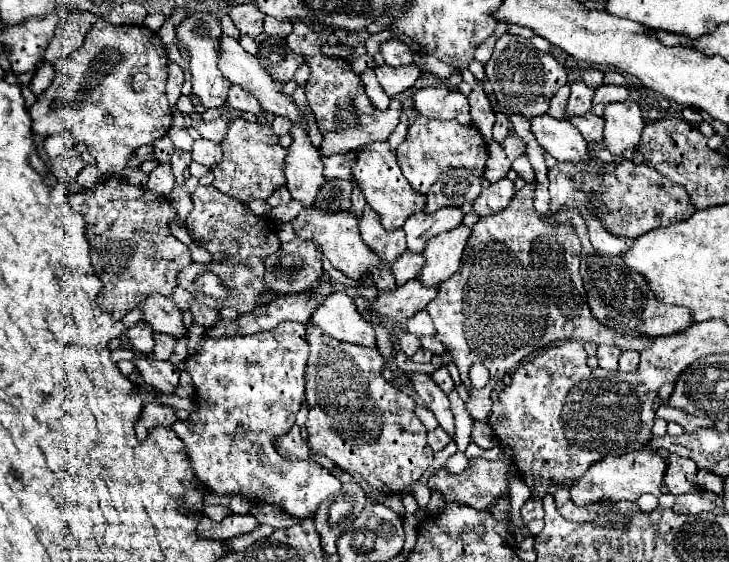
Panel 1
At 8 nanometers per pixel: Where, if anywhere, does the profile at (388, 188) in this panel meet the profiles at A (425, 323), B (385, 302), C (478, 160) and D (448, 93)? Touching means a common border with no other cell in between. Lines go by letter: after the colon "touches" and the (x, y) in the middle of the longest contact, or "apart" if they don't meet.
A: apart
B: apart
C: touches (404, 175)
D: apart

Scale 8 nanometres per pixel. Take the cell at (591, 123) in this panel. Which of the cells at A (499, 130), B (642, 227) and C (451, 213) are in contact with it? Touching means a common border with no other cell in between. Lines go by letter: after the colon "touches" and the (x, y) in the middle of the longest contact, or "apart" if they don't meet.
A: apart
B: touches (595, 142)
C: apart

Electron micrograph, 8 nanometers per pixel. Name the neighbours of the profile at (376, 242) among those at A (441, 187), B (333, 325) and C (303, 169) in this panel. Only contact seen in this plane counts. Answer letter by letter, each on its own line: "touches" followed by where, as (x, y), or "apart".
A: apart
B: apart
C: apart

